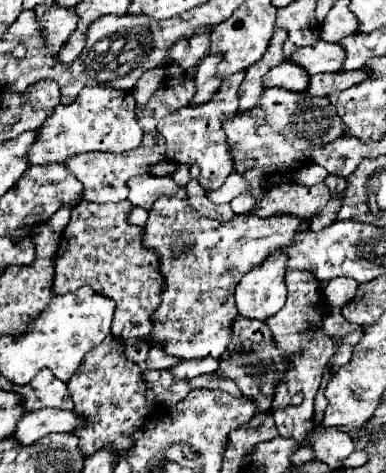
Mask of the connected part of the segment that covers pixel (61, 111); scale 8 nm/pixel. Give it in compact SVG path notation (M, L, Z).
M106 85L86 87L78 95L76 103L58 105L54 113L44 121L38 141L28 151L30 163L64 163L66 159L88 153L88 151L108 151L122 153L138 147L142 141L142 125L136 117L136 101L132 91L120 91Z

